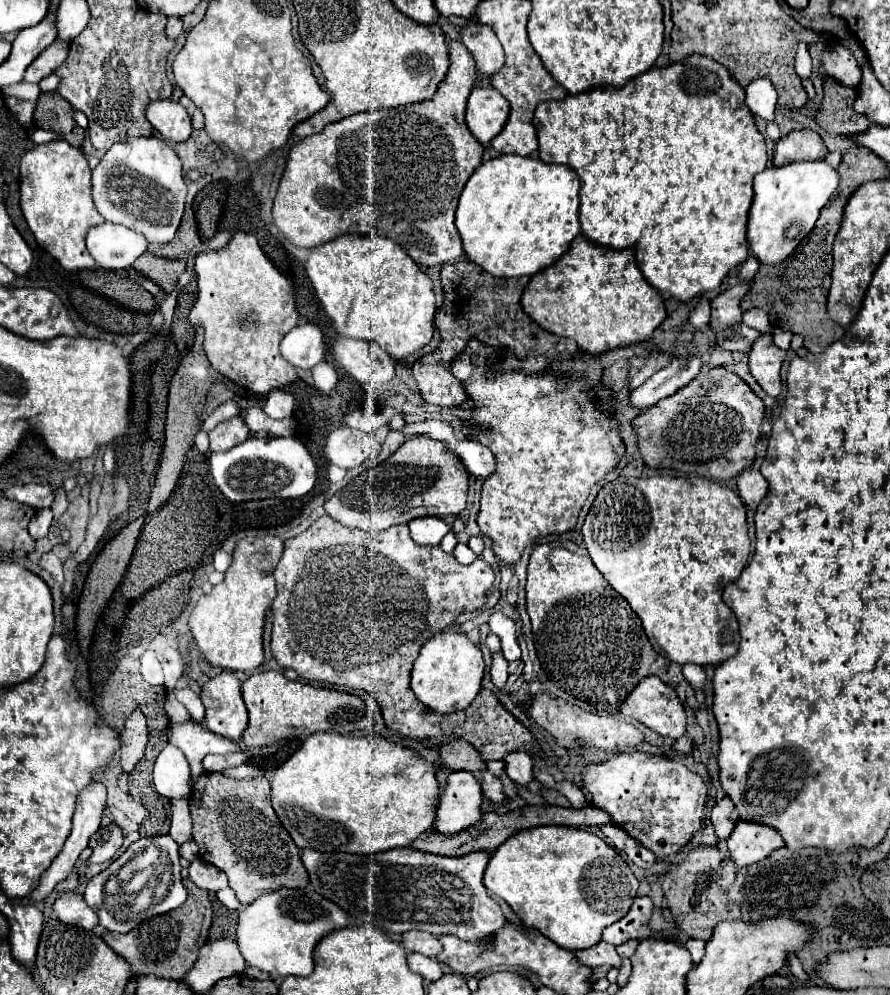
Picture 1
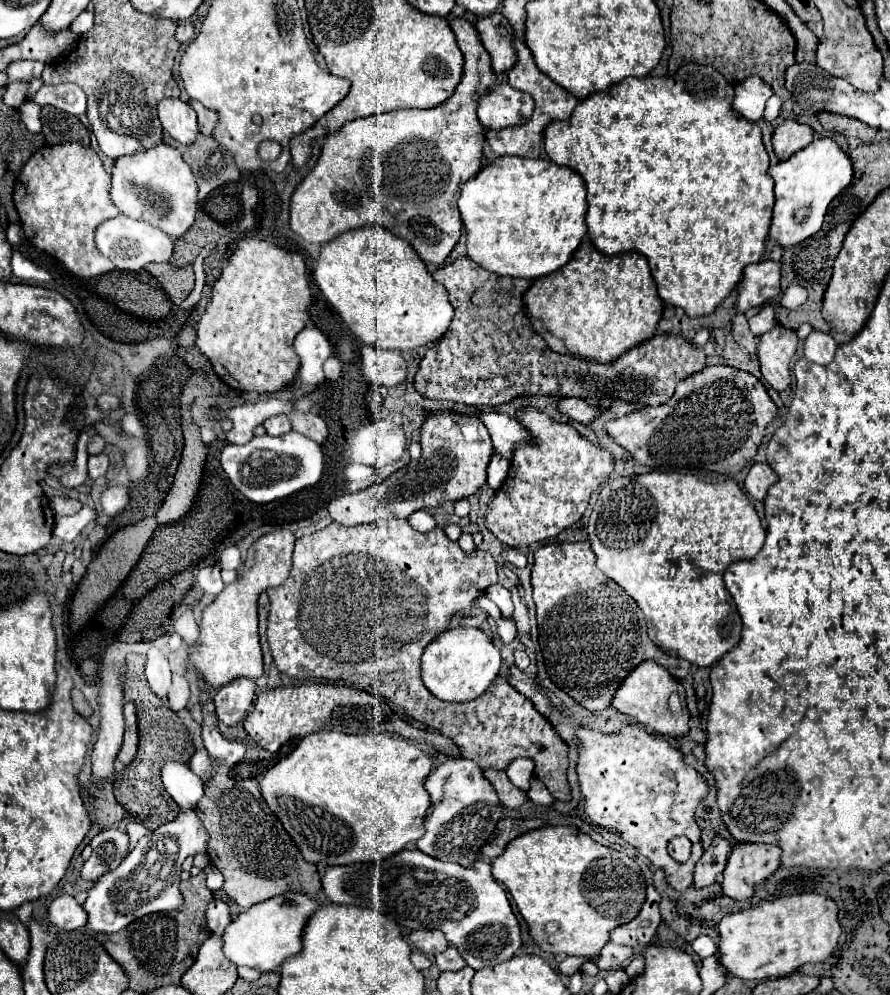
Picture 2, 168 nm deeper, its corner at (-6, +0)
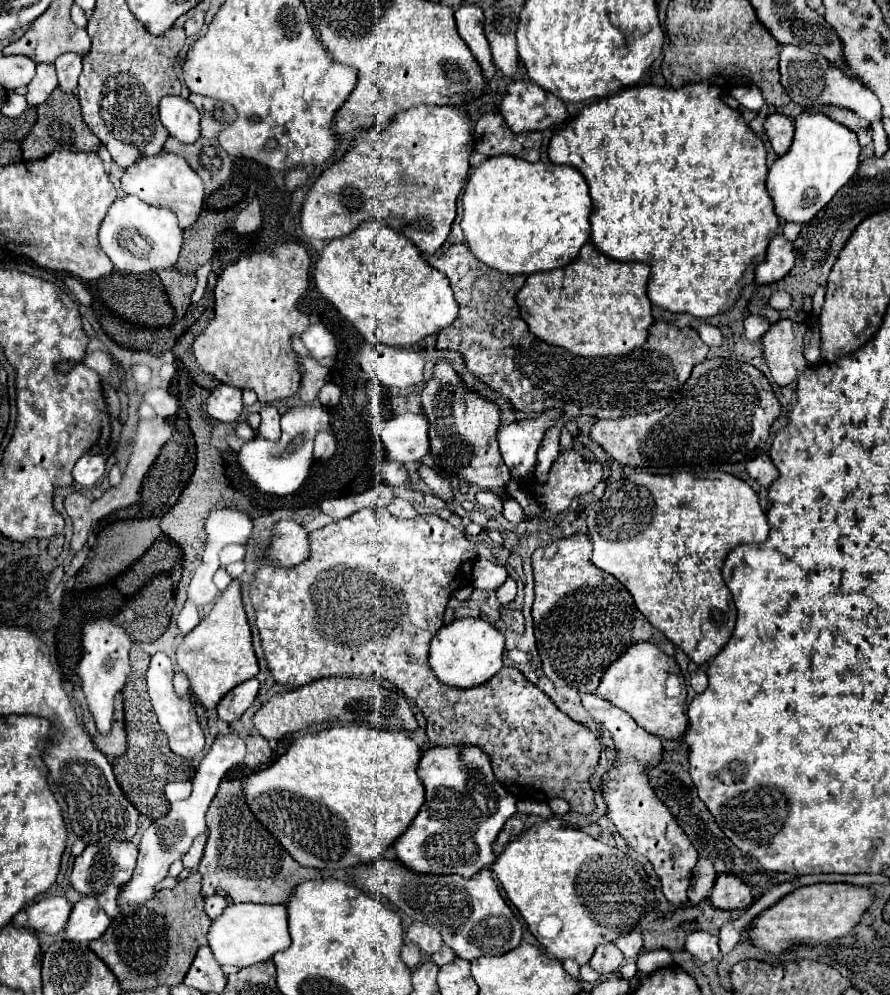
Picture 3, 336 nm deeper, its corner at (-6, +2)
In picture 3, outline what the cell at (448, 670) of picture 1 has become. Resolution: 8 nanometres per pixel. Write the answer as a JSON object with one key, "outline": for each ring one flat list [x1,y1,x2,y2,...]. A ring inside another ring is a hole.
{"outline":[[462,618,446,624,430,642,430,668,436,678,452,688,476,688,488,682,502,668,504,636,482,618]]}

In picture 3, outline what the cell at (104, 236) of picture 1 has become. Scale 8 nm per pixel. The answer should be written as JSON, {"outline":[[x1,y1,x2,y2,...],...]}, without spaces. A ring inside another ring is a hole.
{"outline":[[124,196,114,202,100,224,100,248,114,262,120,272,152,272,172,268,182,246,182,230,170,210,148,206,138,198]]}

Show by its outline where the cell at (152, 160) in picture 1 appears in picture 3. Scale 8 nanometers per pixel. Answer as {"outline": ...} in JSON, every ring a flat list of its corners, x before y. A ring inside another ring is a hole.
{"outline":[[162,150,156,156,138,158,136,164,128,166,120,178,120,190,124,194,138,196,142,202,148,202,152,206,172,210,178,216,182,230,190,228,198,220,198,214,202,212,204,204,204,188,200,176,188,166,188,162,182,156,166,150]]}

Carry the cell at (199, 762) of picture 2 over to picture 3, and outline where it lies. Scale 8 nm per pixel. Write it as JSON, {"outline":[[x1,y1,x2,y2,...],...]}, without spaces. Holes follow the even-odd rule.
{"outline":[[146,676,146,682,148,682,148,694,152,698,152,706,154,706,154,712,158,716,158,722,162,726,162,730,166,732,168,740,170,740,170,748,174,754,186,758,186,760,192,760,194,756,198,756,202,750,204,750,204,732,202,732,202,726,198,722,198,716,196,716,193,704,190,704,188,698,178,698,174,694,174,688,172,688,172,676,152,676,148,678]]}

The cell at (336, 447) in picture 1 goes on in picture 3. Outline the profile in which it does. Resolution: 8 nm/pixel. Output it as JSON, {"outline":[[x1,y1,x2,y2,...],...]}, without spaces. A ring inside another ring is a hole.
{"outline":[[402,414,390,420,382,420,374,426,378,440,384,446,384,454,400,464,422,460,428,446,428,422,422,414]]}

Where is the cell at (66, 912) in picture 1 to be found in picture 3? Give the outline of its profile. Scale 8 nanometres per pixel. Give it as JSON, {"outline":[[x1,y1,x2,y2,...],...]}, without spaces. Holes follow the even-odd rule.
{"outline":[[42,898,40,902,26,908,28,928,56,934,66,928,72,912,72,904,66,898]]}

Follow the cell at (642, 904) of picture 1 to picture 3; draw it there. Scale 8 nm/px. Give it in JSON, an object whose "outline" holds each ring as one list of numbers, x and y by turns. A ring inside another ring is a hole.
{"outline":[[634,928,634,930,630,930,628,934,620,934,614,944,622,950,622,954,624,954,626,958,636,960,638,954,640,954,640,950,642,950,642,946,644,946,642,930,640,930,640,928]]}

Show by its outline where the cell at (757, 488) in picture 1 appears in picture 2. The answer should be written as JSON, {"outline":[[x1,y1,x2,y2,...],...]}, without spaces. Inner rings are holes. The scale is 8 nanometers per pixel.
{"outline":[[764,462,764,464,752,464,746,480,744,480,744,488,746,492,754,498,754,500,764,500,768,488,778,480,776,472]]}

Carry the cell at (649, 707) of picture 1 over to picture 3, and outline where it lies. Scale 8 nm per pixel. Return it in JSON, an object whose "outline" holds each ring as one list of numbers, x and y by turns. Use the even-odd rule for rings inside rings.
{"outline":[[638,642,636,646,630,646,626,654,622,654,610,666,610,670,600,680,600,688,596,694,606,698,620,710,628,712,646,732,660,736,664,740,678,740,684,736,686,726,688,726,688,718,684,714,686,692,680,698,666,698,662,678,658,682,652,676,652,674,676,674,676,672,680,672,678,664,672,658,668,658,658,646,650,642]]}

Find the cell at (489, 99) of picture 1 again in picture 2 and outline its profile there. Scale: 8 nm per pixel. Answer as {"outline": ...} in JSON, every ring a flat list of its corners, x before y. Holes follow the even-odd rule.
{"outline":[[500,84,488,92,478,106,478,118,484,128,500,130,506,126,520,126,530,120,534,112,534,100,530,94]]}

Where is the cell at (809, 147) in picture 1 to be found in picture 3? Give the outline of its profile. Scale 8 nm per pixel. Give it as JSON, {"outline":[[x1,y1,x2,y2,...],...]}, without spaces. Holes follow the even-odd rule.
{"outline":[[770,114,764,122,764,128,768,132,768,138,772,142,772,148,778,156,784,156,794,140,794,122,784,114]]}

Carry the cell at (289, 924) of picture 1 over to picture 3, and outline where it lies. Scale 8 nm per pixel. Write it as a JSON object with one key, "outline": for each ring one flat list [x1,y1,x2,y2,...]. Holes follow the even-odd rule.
{"outline":[[230,904,220,918,212,920,208,946,220,964,234,964,238,968,272,960,276,952,290,946,288,908,284,904]]}

